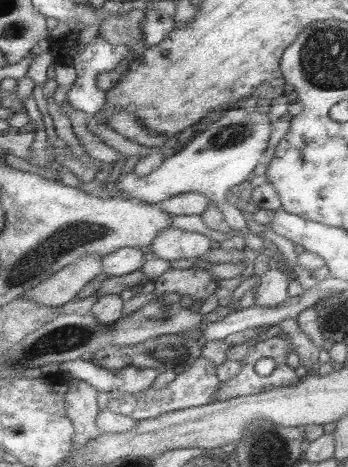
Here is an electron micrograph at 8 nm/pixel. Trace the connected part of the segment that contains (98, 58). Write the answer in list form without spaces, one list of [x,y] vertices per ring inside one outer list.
[[[99,35],[91,43],[81,47],[81,49],[79,49],[79,44],[77,37],[75,37],[75,41],[65,39],[65,51],[73,59],[72,67],[77,72],[77,80],[68,92],[68,103],[75,110],[87,113],[93,117],[101,112],[101,109],[105,109],[105,101],[107,101],[107,93],[97,88],[97,76],[104,72],[113,72],[121,64],[121,61],[127,58],[127,54],[131,53],[131,49],[125,47],[125,45],[111,45]]]

